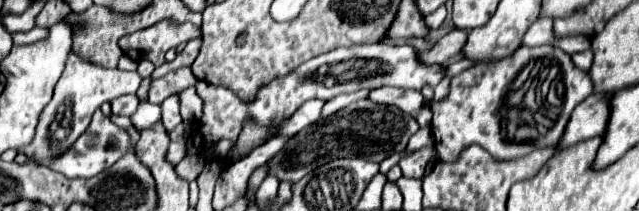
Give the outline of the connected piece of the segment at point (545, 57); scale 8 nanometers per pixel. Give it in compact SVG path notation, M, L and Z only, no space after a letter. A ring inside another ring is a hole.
M541 45L541 47L519 47L511 57L505 57L499 61L499 65L489 65L487 69L471 67L463 71L461 75L451 79L449 93L443 101L433 101L431 111L433 111L433 135L435 135L435 149L437 157L441 161L453 163L459 159L461 151L469 145L481 145L493 159L497 161L511 161L525 157L537 149L553 147L559 137L565 131L565 125L571 117L571 111L585 101L593 93L593 83L589 75L581 69L577 69L571 61L571 55L567 55L559 47L551 45ZM525 69L525 91L523 97L515 97L517 93L511 91L513 79Z

